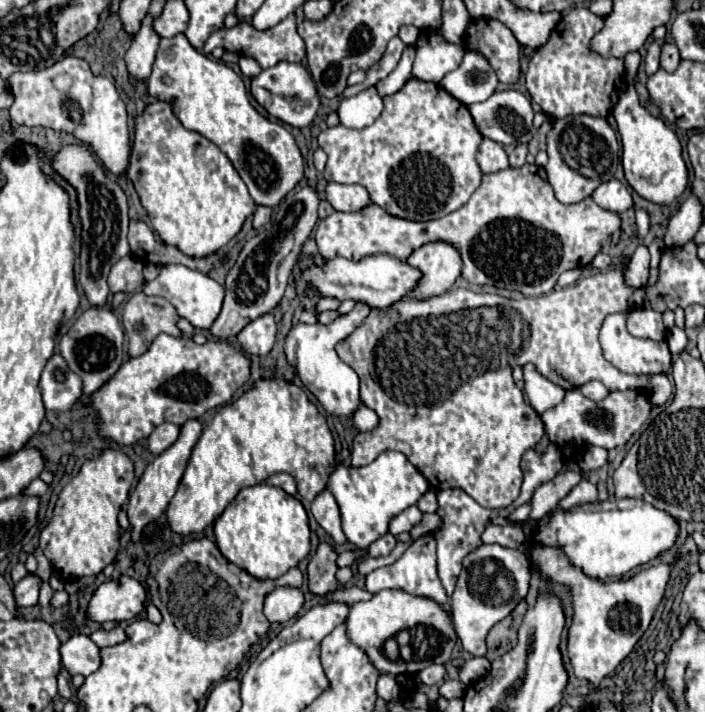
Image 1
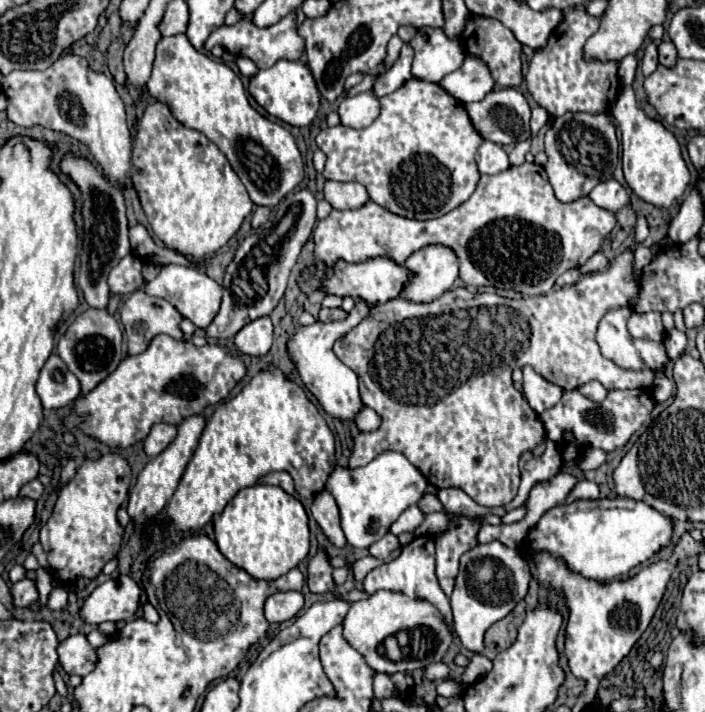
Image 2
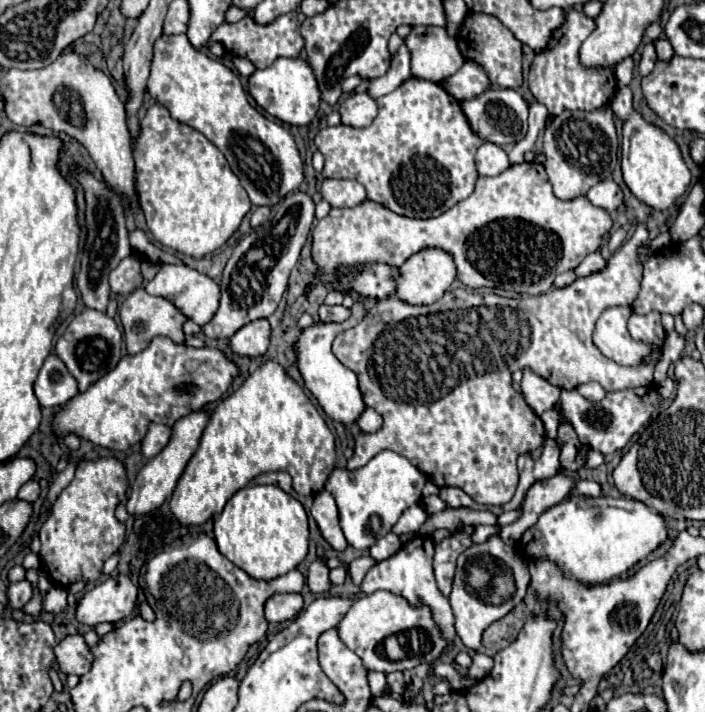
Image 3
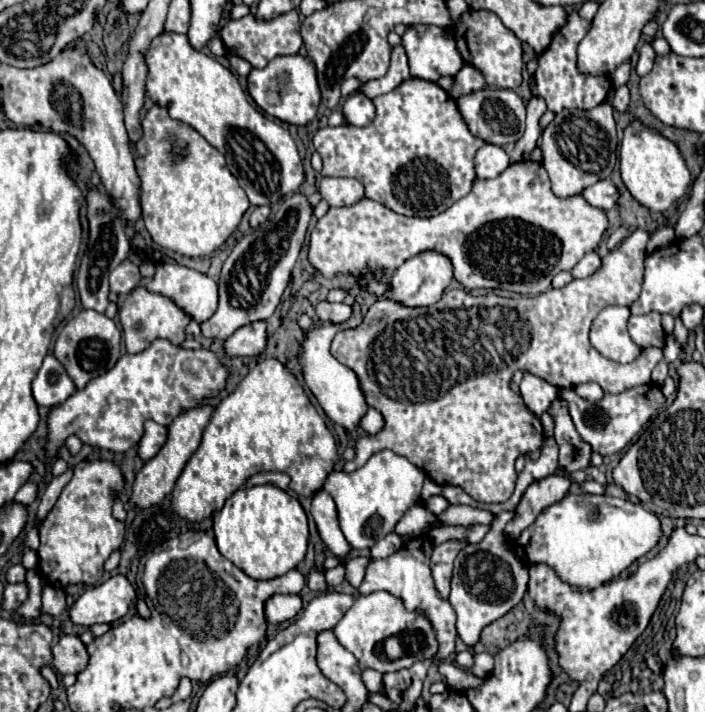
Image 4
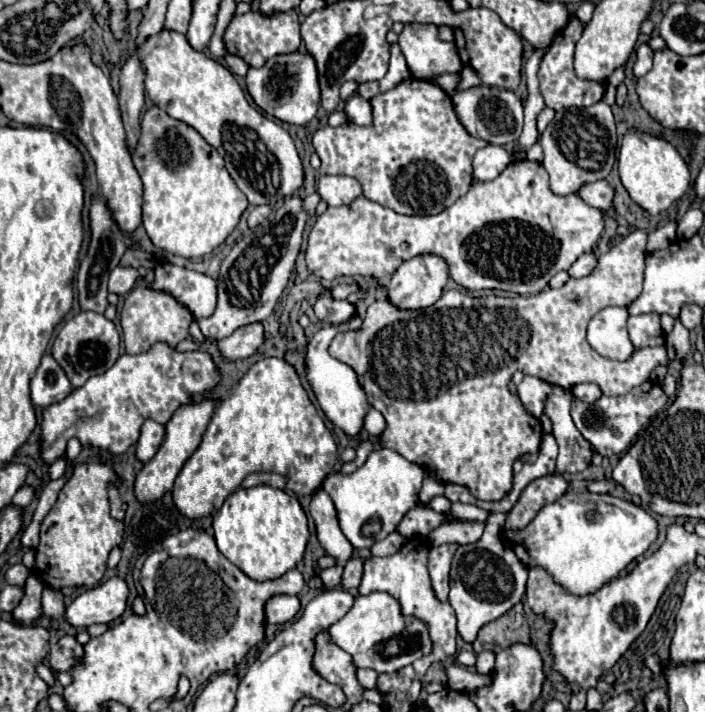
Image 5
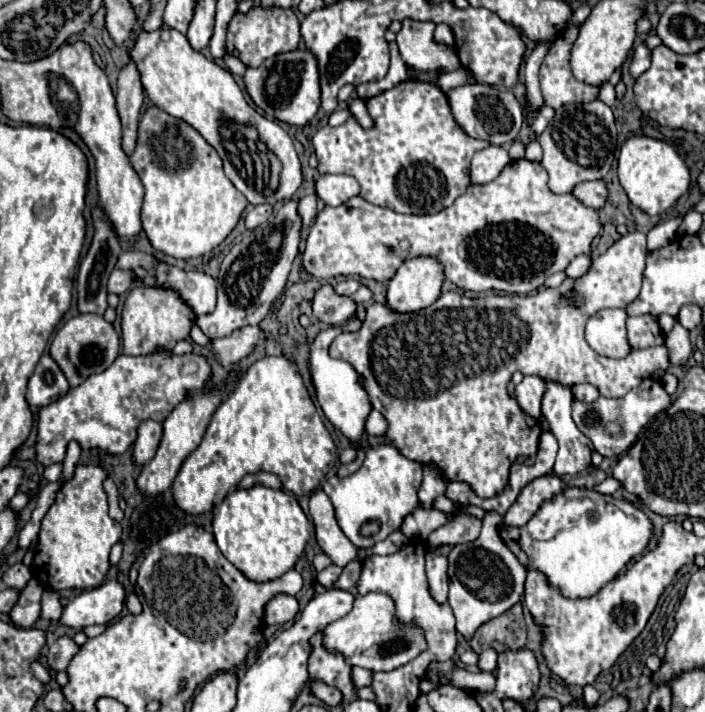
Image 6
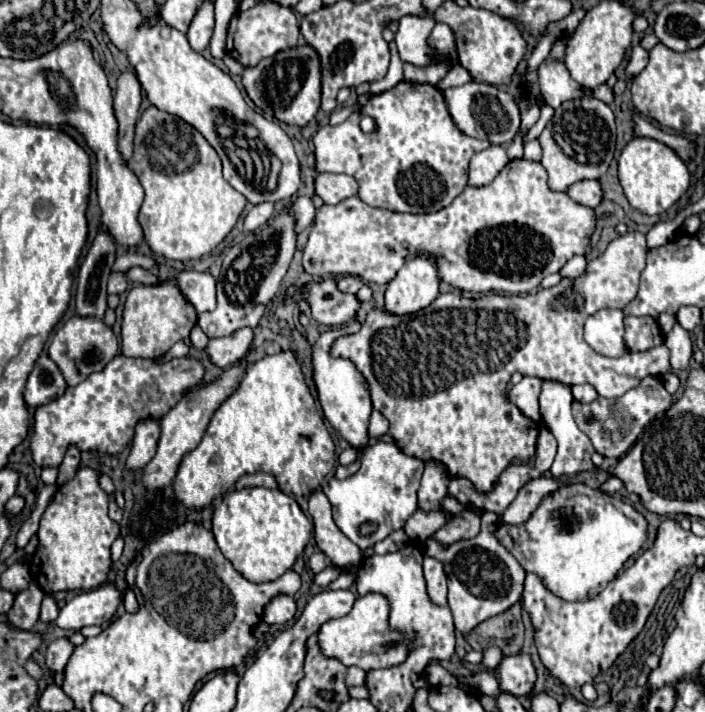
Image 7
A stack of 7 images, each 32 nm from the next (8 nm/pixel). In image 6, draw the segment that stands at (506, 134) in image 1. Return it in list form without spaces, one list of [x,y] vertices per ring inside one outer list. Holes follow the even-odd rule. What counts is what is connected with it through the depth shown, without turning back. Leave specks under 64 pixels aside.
[[[464,84],[446,92],[448,104],[452,108],[454,120],[464,128],[464,132],[472,138],[488,140],[490,144],[506,144],[514,142],[522,128],[522,106],[508,90],[498,90],[490,84]]]

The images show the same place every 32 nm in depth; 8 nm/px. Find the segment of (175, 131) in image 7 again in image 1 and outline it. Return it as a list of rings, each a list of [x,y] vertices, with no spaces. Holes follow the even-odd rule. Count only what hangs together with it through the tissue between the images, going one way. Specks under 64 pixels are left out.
[[[152,102],[150,106],[146,106],[142,116],[136,118],[128,178],[134,182],[140,202],[148,212],[152,230],[162,238],[164,244],[176,246],[180,252],[192,258],[204,258],[226,246],[230,238],[240,232],[244,220],[256,208],[246,184],[232,168],[226,154],[202,134],[186,130],[174,116],[172,106],[168,102]]]

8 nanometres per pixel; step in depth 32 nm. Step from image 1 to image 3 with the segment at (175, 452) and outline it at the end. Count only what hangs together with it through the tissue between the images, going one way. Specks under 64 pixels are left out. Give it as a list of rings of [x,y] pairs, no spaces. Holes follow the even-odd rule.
[[[200,410],[200,412],[190,412],[188,416],[182,416],[180,420],[176,420],[176,424],[172,426],[172,436],[170,436],[170,442],[164,446],[164,450],[154,456],[136,476],[136,482],[132,484],[132,494],[126,502],[127,512],[132,514],[142,514],[142,512],[150,512],[154,508],[158,508],[166,498],[172,496],[174,488],[176,488],[176,482],[178,478],[182,476],[190,456],[196,452],[198,448],[198,442],[200,442],[200,436],[202,436],[202,430],[208,422],[210,414],[206,410]]]

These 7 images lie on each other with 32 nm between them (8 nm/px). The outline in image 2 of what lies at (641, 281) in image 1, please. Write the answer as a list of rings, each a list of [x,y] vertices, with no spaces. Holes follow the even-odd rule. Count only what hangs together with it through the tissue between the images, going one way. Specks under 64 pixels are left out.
[[[639,244],[634,251],[634,268],[636,268],[636,272],[642,272],[642,268],[649,264],[650,261],[650,249],[642,244]]]

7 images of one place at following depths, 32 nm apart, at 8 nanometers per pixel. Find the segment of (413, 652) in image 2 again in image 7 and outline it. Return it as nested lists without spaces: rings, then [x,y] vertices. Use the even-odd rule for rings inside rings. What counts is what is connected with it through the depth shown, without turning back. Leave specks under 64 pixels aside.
[[[366,594],[358,596],[352,610],[336,620],[328,620],[318,630],[318,648],[322,656],[336,658],[344,666],[358,666],[364,670],[374,668],[390,668],[400,664],[410,646],[404,644],[404,638],[396,632],[388,630],[388,612],[390,604],[380,594]]]

